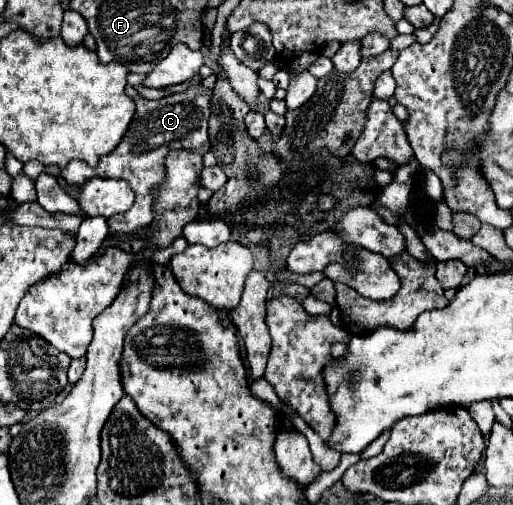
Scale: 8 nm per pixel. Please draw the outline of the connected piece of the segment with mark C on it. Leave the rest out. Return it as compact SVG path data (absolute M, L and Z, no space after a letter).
M199 84L195 88L189 88L187 92L171 94L167 98L161 98L161 100L155 100L155 102L145 100L131 86L125 88L125 94L135 102L135 116L133 116L129 130L125 132L123 140L119 142L119 146L113 152L101 156L95 170L91 166L83 164L81 160L71 160L71 164L67 164L67 168L61 170L61 176L69 184L75 184L75 186L85 184L93 176L123 178L125 182L129 182L133 192L135 192L135 204L129 212L111 216L111 230L131 234L137 228L153 222L153 204L155 204L153 194L165 182L167 150L189 150L189 152L195 152L195 154L201 154L201 156L205 152L209 152L207 122L209 122L211 92L205 86Z

